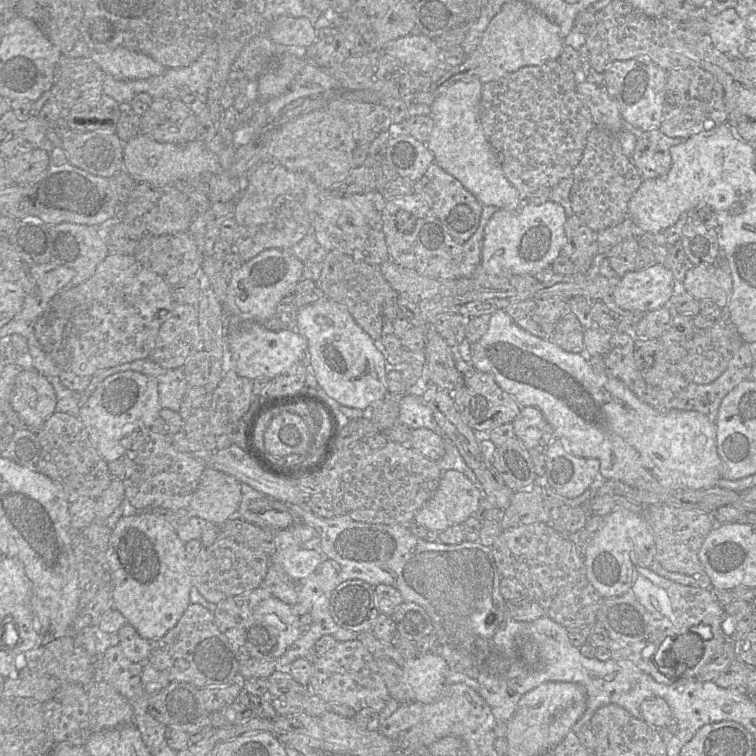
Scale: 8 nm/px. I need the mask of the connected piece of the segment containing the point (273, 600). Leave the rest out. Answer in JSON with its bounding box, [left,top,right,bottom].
[213,587,303,662]

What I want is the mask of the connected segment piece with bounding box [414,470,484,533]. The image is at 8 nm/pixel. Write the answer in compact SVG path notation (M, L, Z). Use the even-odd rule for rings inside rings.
M447 470L434 495L414 517L414 522L440 533L474 516L483 497L478 484L473 484L459 471Z

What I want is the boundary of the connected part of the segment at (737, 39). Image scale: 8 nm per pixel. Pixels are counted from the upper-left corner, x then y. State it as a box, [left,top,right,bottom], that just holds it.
[709,8,750,58]

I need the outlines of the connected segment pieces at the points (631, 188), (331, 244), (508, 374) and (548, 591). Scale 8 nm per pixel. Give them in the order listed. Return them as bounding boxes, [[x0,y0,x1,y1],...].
[[570,125,643,232],[313,193,389,266],[470,309,722,490],[491,523,603,628]]

